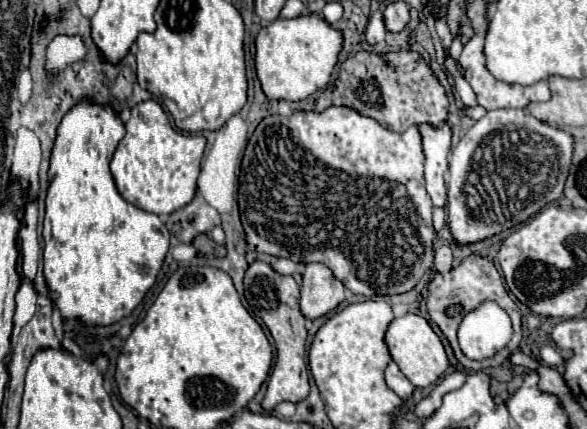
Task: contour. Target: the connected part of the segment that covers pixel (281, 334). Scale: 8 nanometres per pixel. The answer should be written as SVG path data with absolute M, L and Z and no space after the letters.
M254 261L244 277L244 297L250 305L250 311L258 313L258 317L266 323L276 343L276 369L270 375L266 397L262 401L264 411L272 411L284 401L304 401L310 393L310 385L306 367L306 319L300 311L300 285L294 281L294 277L276 273L268 263Z

